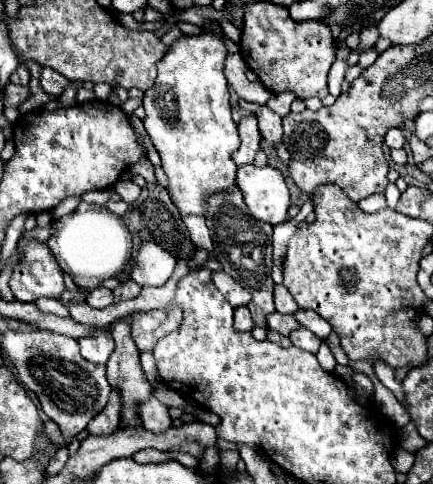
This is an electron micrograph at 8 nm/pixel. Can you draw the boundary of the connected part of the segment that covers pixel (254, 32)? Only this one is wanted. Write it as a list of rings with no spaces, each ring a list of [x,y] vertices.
[[[254,2],[244,6],[244,26],[240,36],[240,54],[254,70],[266,90],[294,92],[298,98],[326,98],[328,70],[334,62],[334,38],[328,24],[318,20],[294,22],[286,6],[272,2]]]

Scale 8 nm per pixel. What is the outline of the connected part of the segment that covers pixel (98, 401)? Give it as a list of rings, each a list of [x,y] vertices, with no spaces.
[[[4,332],[2,350],[8,354],[12,364],[18,370],[18,376],[26,388],[30,388],[42,406],[42,412],[54,420],[66,438],[82,432],[88,422],[104,410],[108,396],[112,392],[106,382],[104,364],[92,364],[80,356],[78,342],[74,338],[48,332]]]

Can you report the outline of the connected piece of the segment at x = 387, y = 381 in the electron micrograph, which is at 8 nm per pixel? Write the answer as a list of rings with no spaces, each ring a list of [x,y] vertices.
[[[380,359],[372,362],[372,368],[374,368],[376,378],[378,378],[386,388],[390,388],[390,390],[392,390],[392,393],[404,407],[408,407],[408,404],[404,401],[405,398],[402,382],[398,382],[398,380],[394,378],[394,369]]]

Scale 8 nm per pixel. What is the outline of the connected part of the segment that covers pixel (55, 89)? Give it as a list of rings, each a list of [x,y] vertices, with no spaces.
[[[42,68],[40,84],[42,84],[42,88],[44,88],[46,94],[58,98],[64,92],[64,88],[70,84],[70,80],[66,76],[62,76],[60,72],[52,70],[52,68]]]

